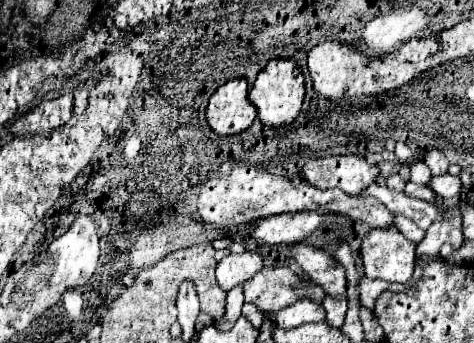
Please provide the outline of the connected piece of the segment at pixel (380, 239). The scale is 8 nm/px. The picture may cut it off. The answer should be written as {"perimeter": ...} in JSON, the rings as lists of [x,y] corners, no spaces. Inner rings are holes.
{"perimeter":[[[370,230],[360,246],[366,278],[408,284],[414,272],[414,250],[416,244],[406,240],[400,232]]]}

